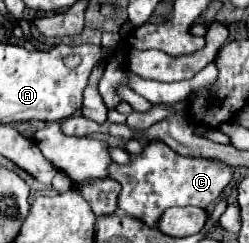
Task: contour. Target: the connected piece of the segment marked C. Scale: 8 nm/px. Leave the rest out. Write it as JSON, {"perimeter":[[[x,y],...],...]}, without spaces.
{"perimeter":[[[159,141],[143,145],[143,151],[139,155],[131,155],[131,161],[127,165],[113,163],[109,167],[109,173],[115,181],[121,183],[117,207],[149,227],[155,227],[161,213],[175,205],[193,205],[207,209],[233,179],[233,167],[227,163],[203,157],[185,157]]]}

